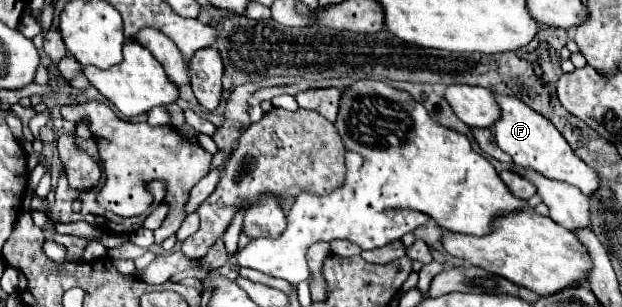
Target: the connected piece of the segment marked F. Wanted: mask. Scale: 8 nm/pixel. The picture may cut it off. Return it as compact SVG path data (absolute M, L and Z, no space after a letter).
M497 96L497 102L501 104L501 120L495 124L493 132L495 132L499 148L503 152L507 152L517 166L535 170L541 176L551 178L551 180L573 184L585 196L599 190L597 172L591 166L587 166L581 158L575 156L575 152L571 150L567 140L559 134L559 130L547 118L543 118L539 112L531 110L525 102L521 102L515 96Z

